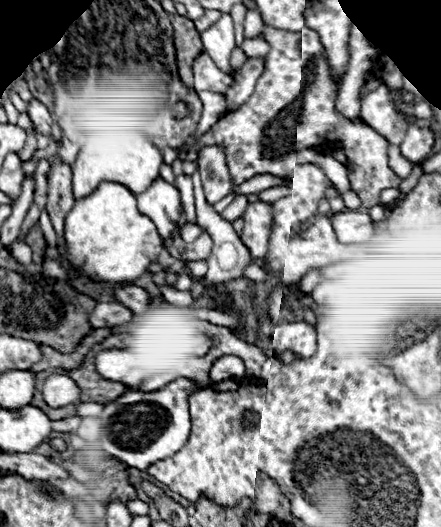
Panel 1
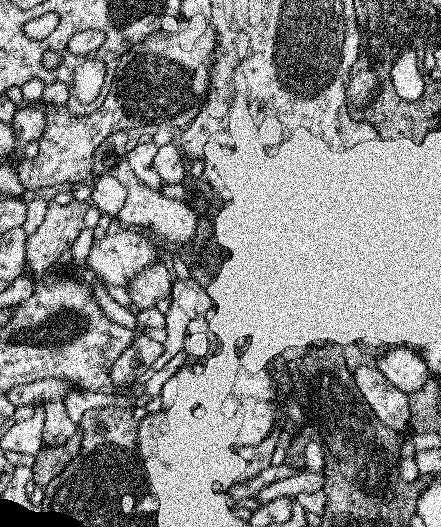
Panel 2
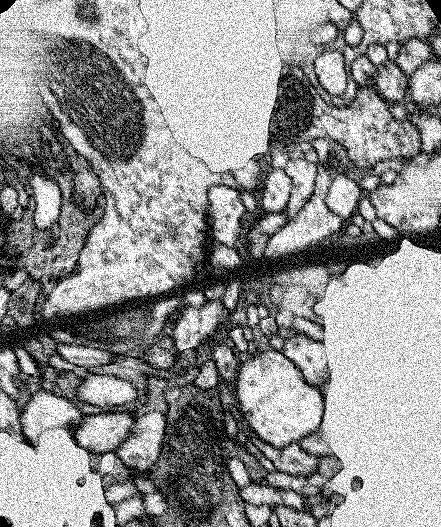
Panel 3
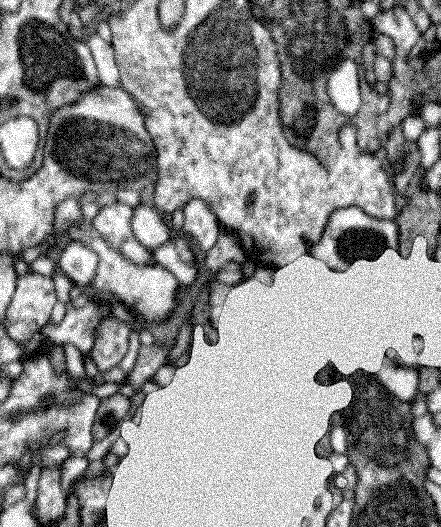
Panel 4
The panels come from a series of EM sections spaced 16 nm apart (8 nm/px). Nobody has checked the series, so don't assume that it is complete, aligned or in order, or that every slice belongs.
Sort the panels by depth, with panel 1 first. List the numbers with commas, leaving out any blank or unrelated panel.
1, 2, 3, 4

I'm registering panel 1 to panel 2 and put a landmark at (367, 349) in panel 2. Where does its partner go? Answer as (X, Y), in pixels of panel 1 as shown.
(49, 373)

